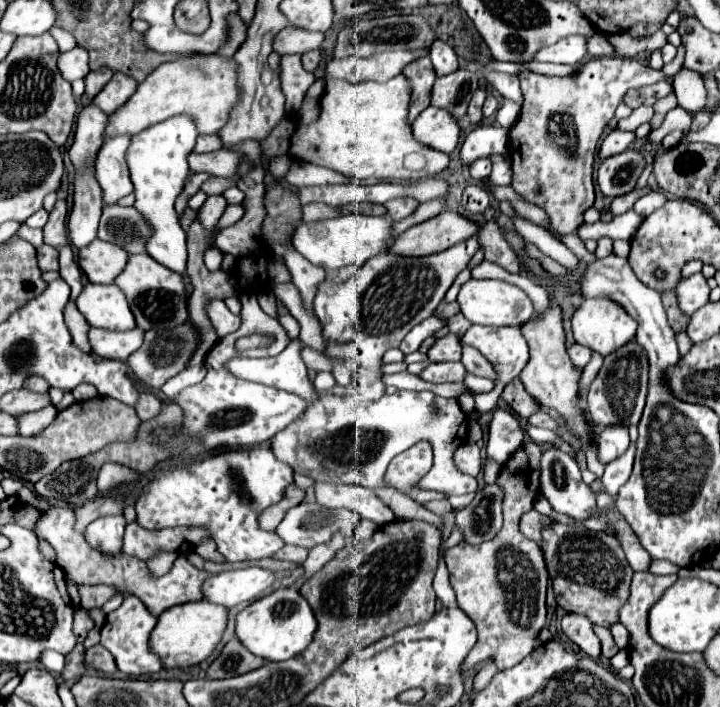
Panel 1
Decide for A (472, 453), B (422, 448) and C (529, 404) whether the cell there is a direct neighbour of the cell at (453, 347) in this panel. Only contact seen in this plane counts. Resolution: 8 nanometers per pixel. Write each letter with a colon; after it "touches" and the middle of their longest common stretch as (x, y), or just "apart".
A: apart
B: apart
C: apart

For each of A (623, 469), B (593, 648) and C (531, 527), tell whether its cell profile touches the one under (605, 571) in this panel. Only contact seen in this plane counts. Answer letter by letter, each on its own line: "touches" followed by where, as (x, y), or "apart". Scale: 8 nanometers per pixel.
A: apart
B: touches (582, 614)
C: touches (543, 530)

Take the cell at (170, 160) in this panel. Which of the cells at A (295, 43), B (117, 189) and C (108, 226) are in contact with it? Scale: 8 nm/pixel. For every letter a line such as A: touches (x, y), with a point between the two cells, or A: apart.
A: apart
B: touches (128, 167)
C: touches (145, 222)

